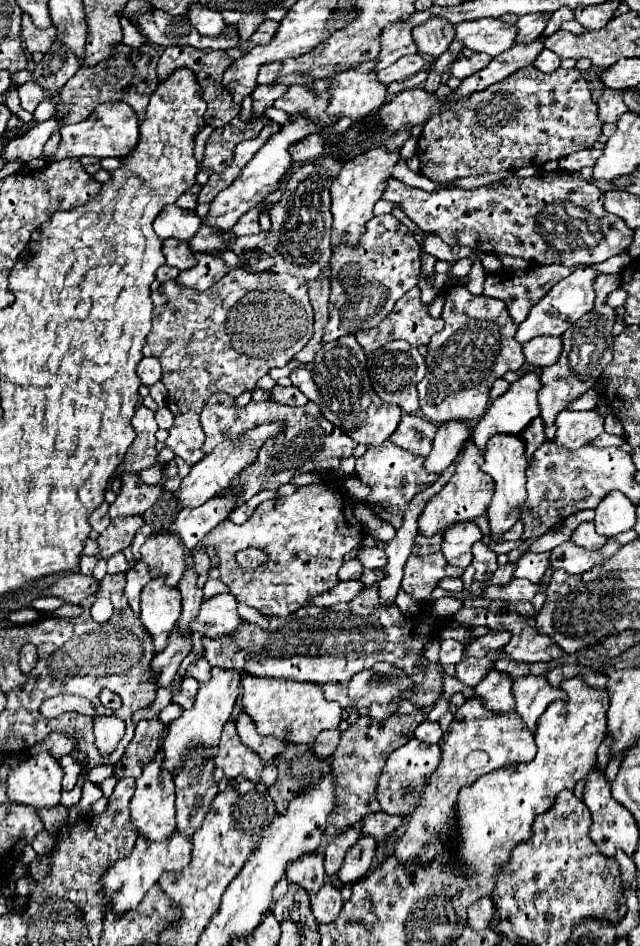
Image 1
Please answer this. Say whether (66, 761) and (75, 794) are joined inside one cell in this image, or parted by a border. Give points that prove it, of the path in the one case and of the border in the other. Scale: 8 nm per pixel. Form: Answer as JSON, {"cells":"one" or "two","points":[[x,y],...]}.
{"cells":"two","points":[[62,791],[73,790],[73,788],[77,785],[80,775],[84,773]]}

